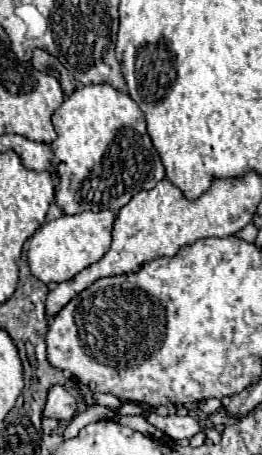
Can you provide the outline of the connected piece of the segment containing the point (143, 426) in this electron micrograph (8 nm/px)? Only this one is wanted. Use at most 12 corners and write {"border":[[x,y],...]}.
{"border":[[121,416],[117,420],[149,438],[159,430],[145,416]]}

